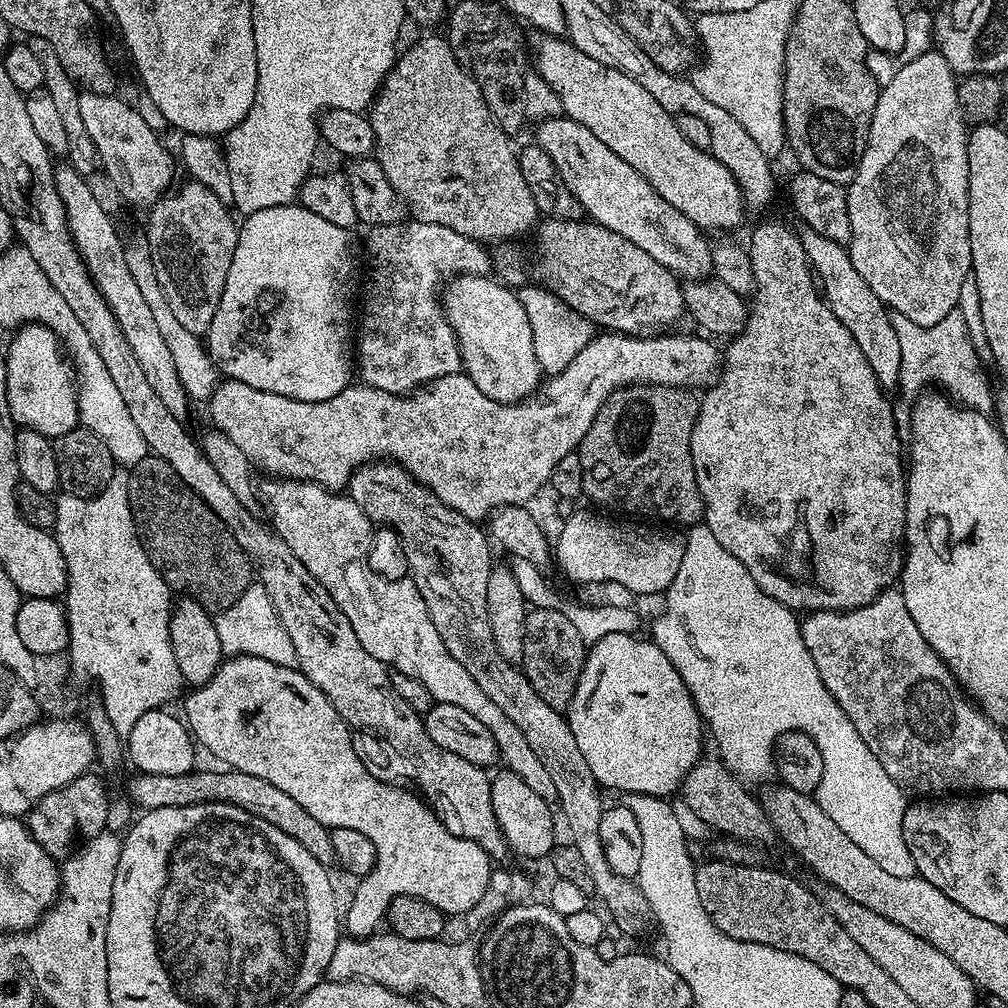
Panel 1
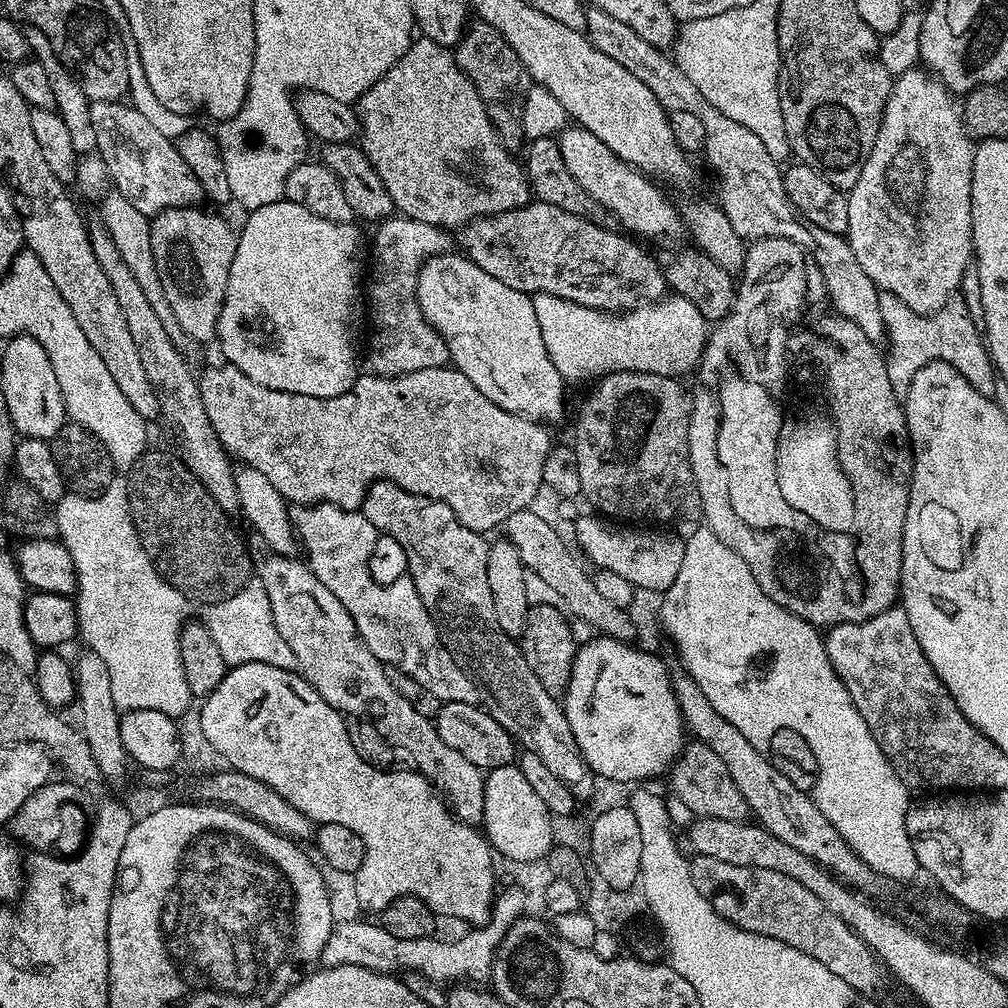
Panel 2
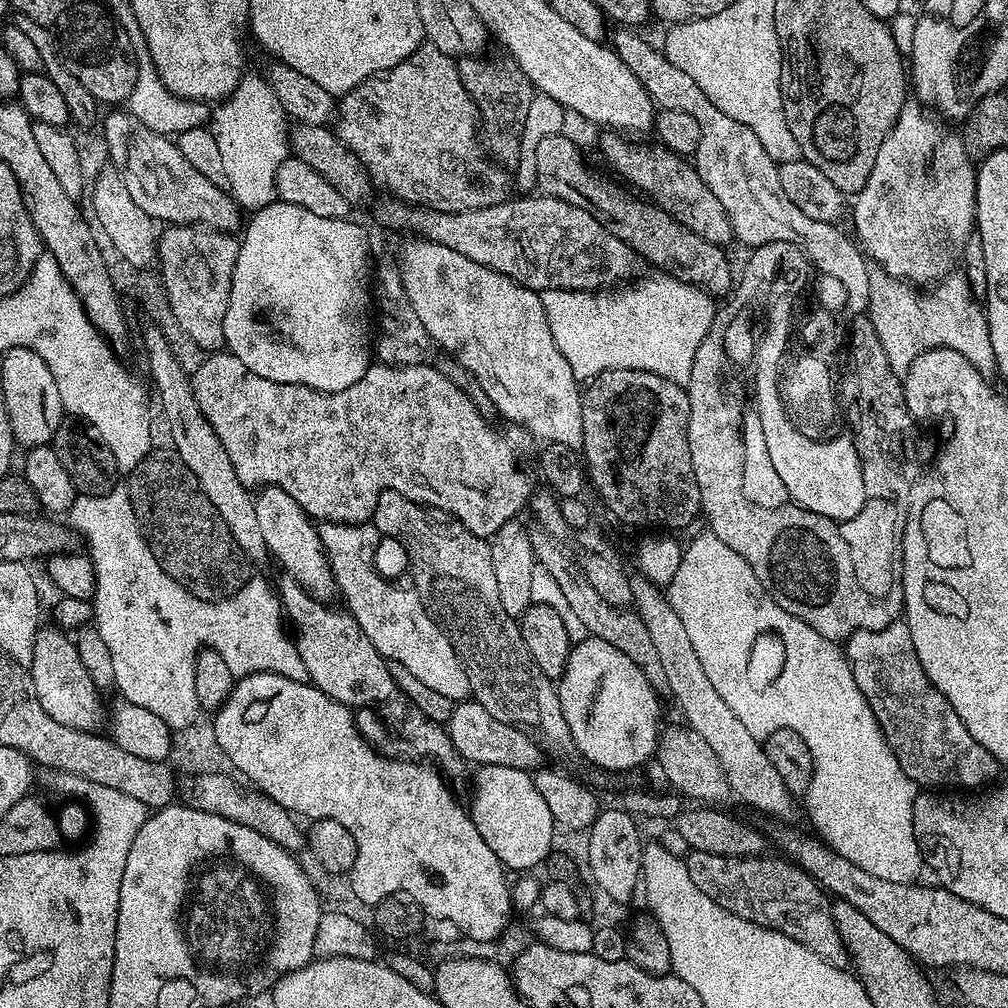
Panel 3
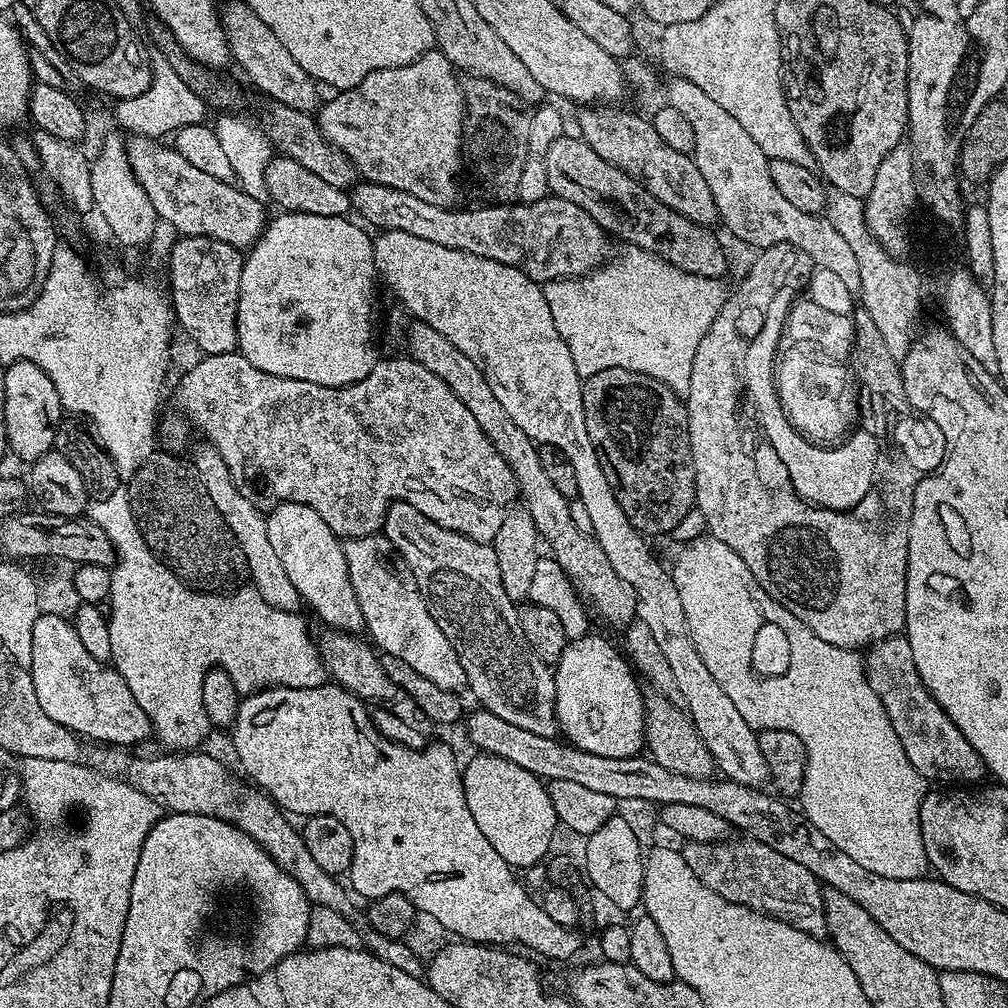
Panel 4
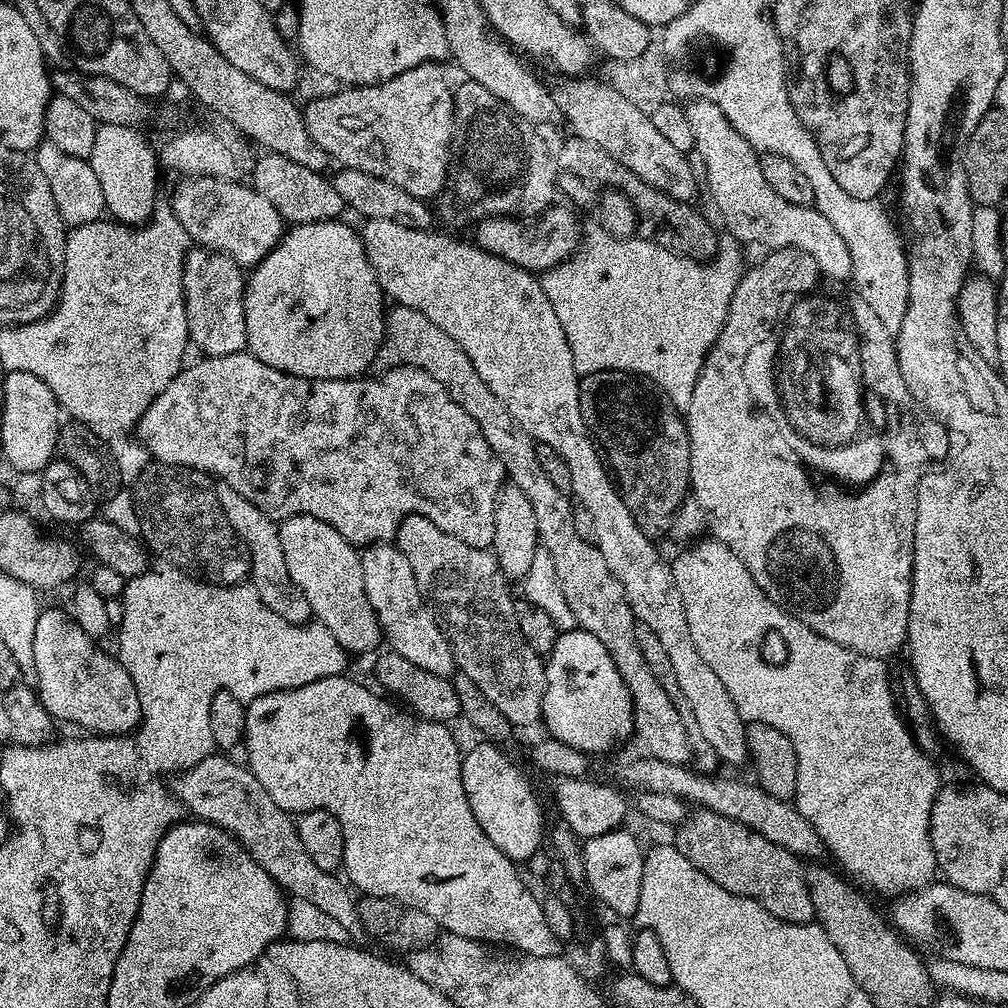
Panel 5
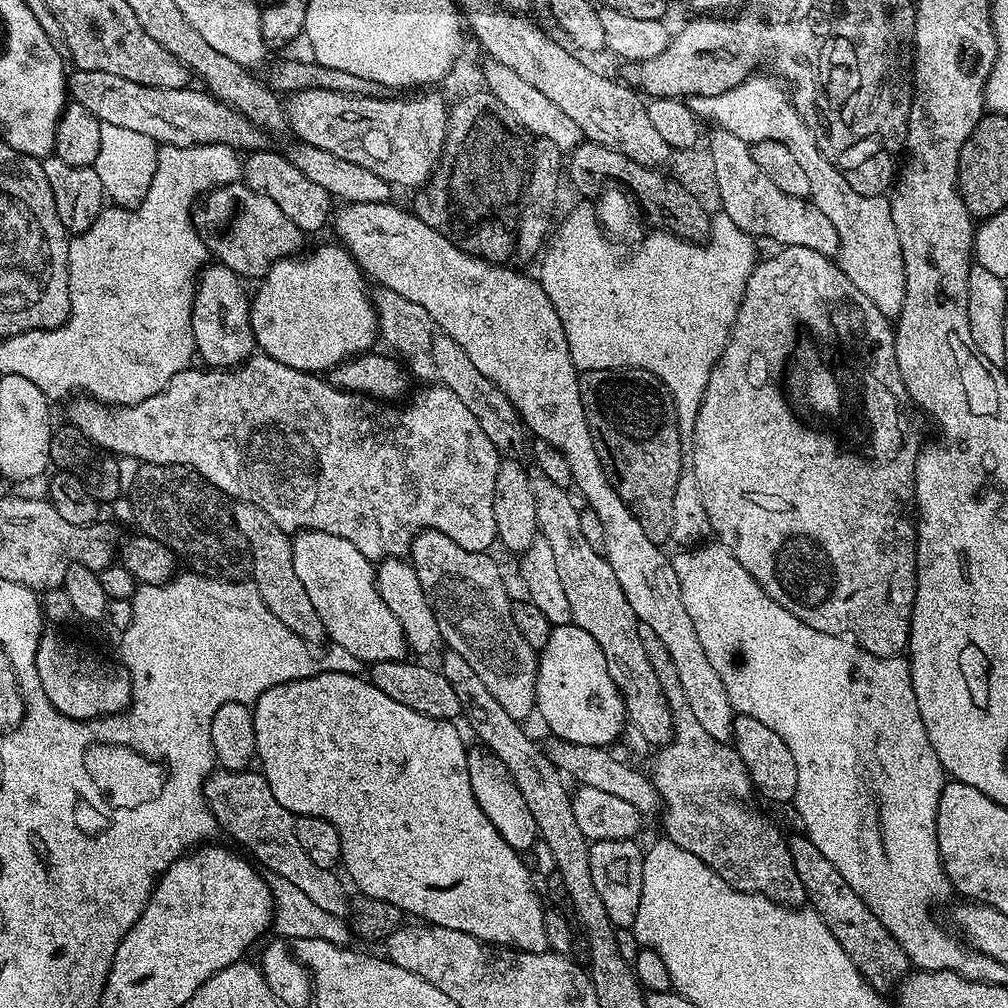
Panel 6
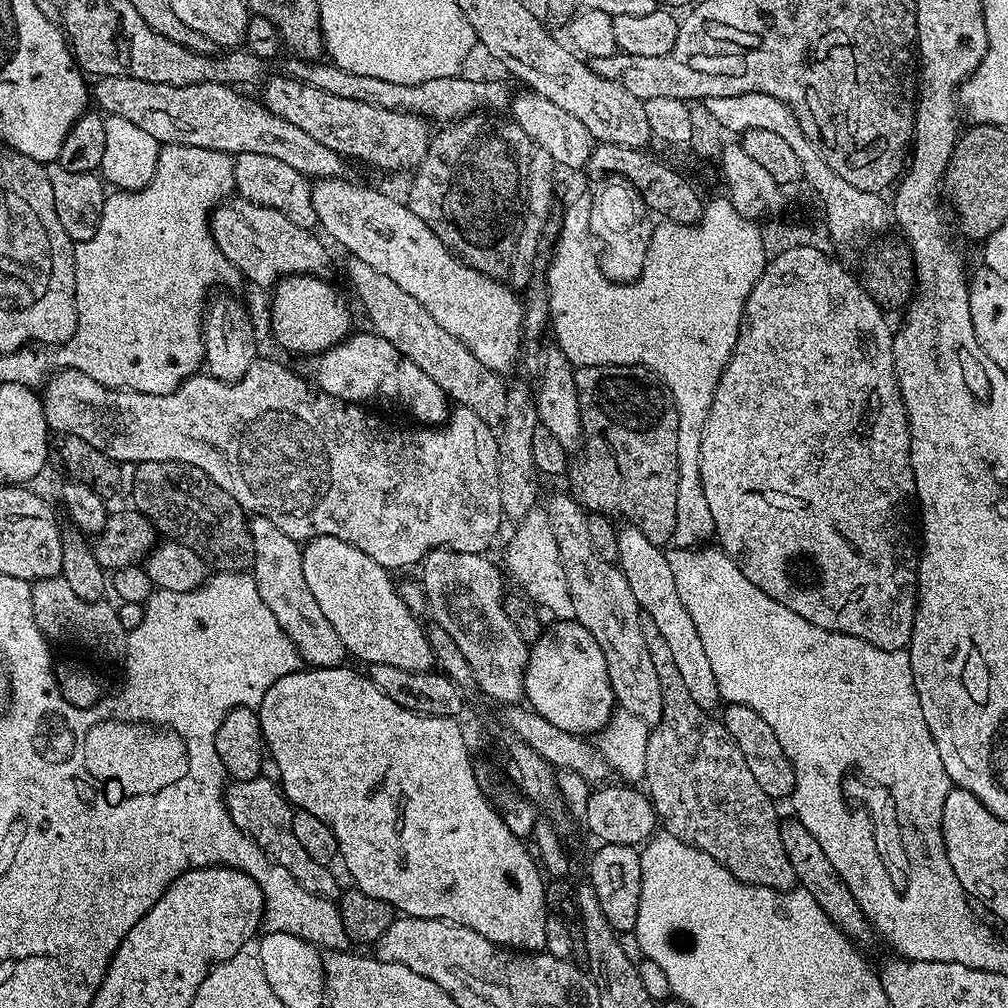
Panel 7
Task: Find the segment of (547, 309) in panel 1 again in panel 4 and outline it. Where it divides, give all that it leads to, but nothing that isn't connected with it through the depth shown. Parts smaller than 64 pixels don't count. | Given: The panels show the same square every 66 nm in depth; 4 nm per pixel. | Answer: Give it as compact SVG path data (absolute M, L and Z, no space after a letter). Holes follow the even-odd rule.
M631 246L616 256L616 276L608 266L601 266L586 276L572 276L568 280L549 280L543 285L546 306L554 317L554 326L562 334L562 342L574 358L574 370L581 378L598 374L602 370L621 368L646 374L677 394L690 390L690 370L694 370L694 354L698 354L698 342L706 338L718 310L730 292L724 289L724 280L715 276L699 276L675 268L670 262Z

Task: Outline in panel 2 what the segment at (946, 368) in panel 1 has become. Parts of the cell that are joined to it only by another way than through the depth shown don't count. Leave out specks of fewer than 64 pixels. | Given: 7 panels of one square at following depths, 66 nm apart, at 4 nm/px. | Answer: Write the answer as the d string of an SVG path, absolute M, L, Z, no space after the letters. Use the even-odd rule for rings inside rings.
M889 292L880 293L878 310L882 310L882 322L886 333L886 363L890 382L897 390L907 390L912 376L922 366L932 360L944 360L954 366L970 382L970 386L978 389L983 396L995 397L998 373L996 365L992 363L992 355L988 352L988 345L981 329L970 318L964 301L953 298L948 305L939 308L931 316L920 316L910 310Z

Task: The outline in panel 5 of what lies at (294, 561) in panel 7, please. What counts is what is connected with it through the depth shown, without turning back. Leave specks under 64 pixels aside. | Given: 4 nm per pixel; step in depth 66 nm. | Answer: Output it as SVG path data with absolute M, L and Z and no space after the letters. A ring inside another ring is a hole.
M217 483L215 485L216 497L222 506L222 514L226 514L226 522L234 526L238 538L243 542L244 549L248 551L248 557L252 563L250 569L250 582L258 590L262 602L274 610L286 622L291 624L305 625L309 623L312 611L306 602L306 594L294 586L294 578L290 578L290 570L286 570L286 554L282 554L282 538L277 521L269 518L254 502L242 498L238 490L230 486Z

